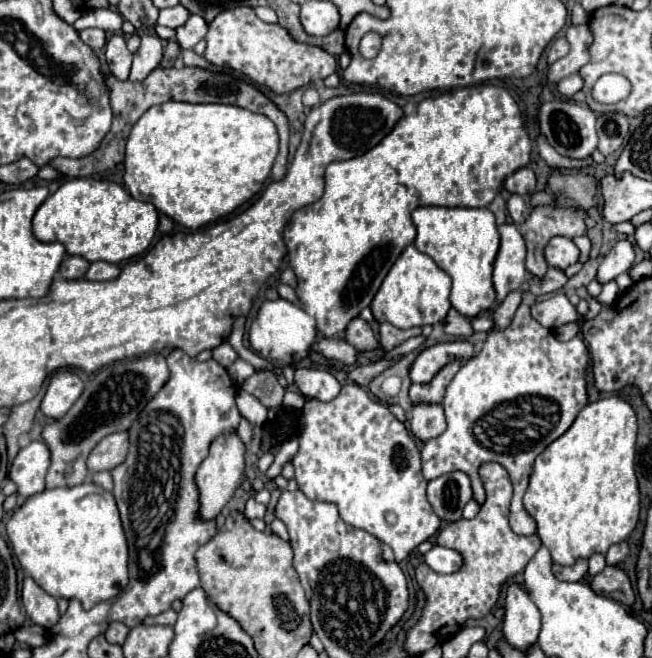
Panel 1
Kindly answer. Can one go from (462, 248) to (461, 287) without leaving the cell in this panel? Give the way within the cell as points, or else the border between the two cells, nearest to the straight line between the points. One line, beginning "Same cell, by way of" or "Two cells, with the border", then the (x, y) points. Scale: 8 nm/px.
Same cell, by way of (460, 268)

